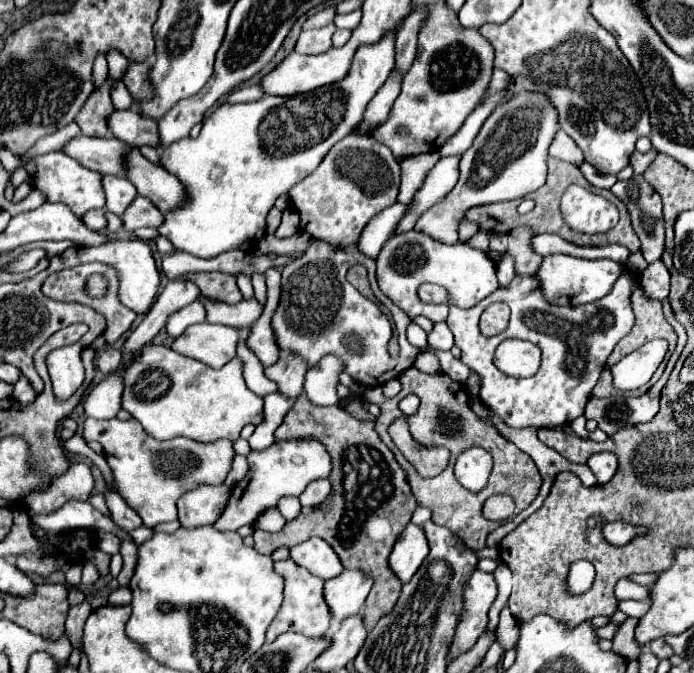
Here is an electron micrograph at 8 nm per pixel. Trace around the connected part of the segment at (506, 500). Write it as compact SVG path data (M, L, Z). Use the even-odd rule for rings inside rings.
M491 496L483 506L483 516L489 520L507 520L513 514L515 506L509 496Z

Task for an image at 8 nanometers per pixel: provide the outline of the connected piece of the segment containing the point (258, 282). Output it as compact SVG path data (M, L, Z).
M254 274L252 276L252 285L254 288L254 296L257 298L259 303L264 306L266 302L266 283L264 276L261 276L260 274Z

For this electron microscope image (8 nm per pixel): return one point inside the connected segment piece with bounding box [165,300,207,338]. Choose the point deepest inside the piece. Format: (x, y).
(176, 323)

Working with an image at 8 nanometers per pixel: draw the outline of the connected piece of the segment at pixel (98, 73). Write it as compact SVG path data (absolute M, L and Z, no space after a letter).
M97 56L95 66L93 66L93 84L101 86L107 80L107 58L105 56Z

